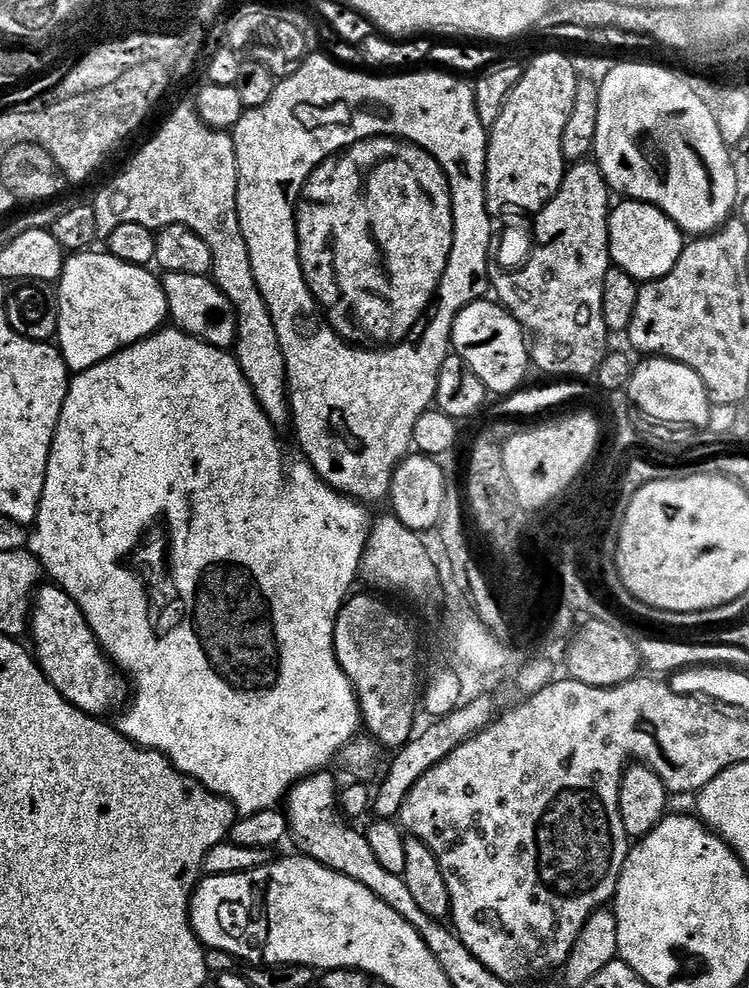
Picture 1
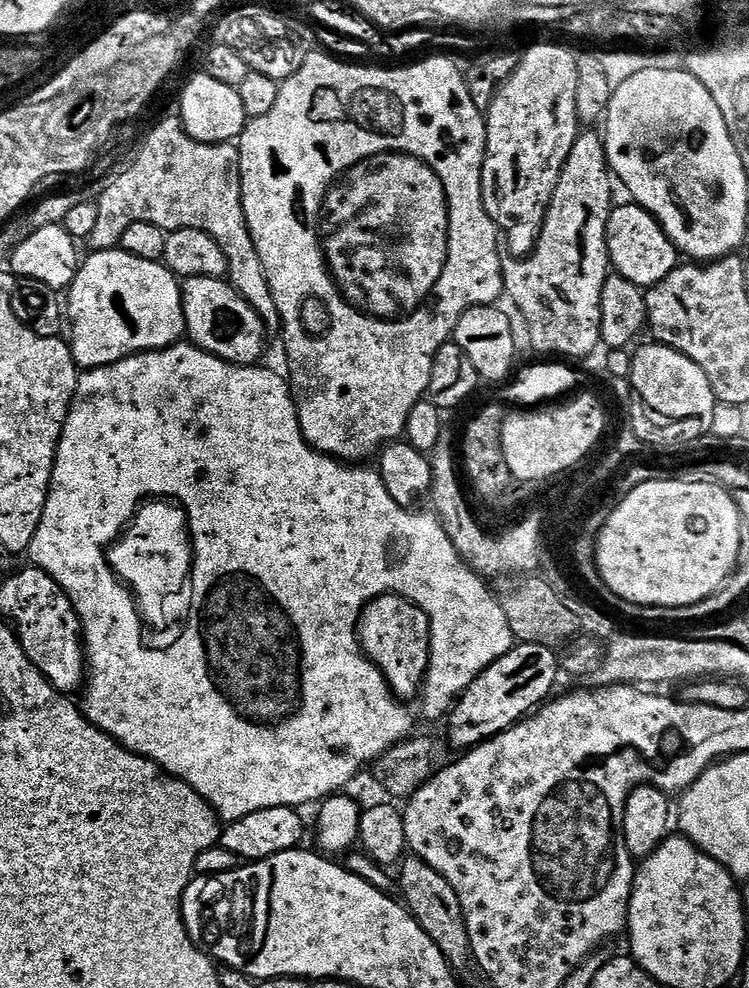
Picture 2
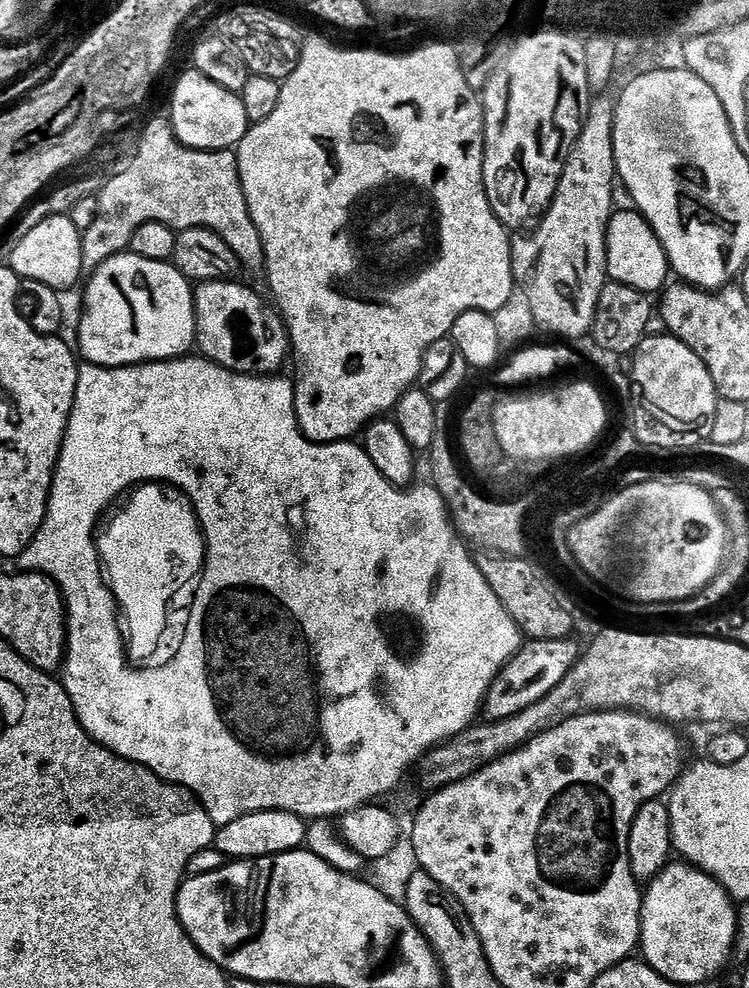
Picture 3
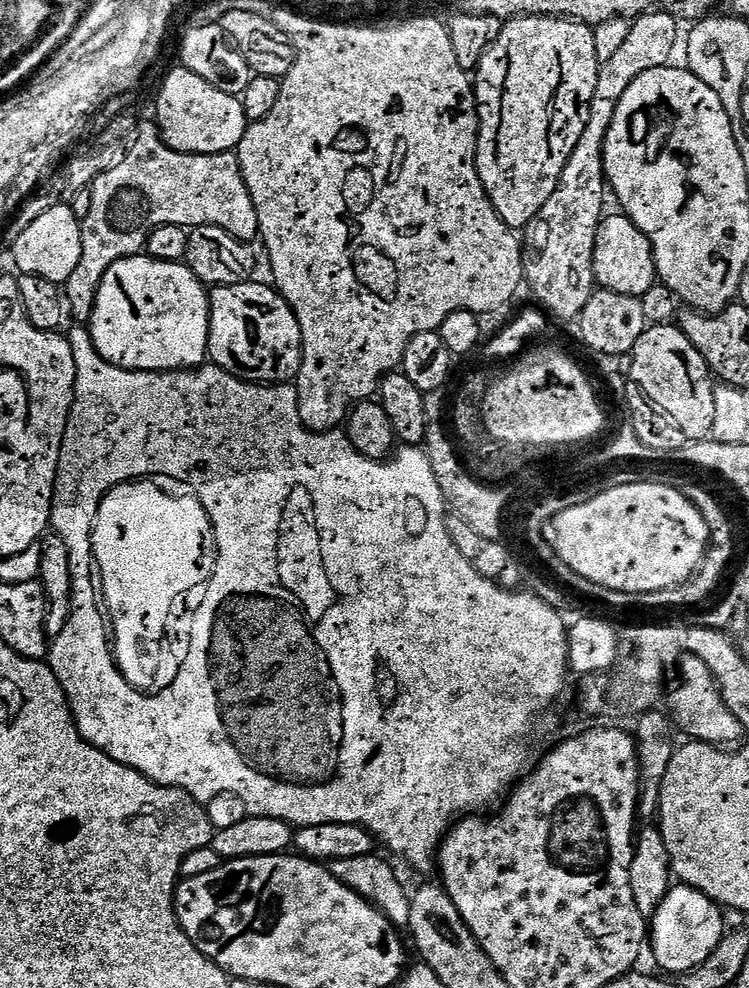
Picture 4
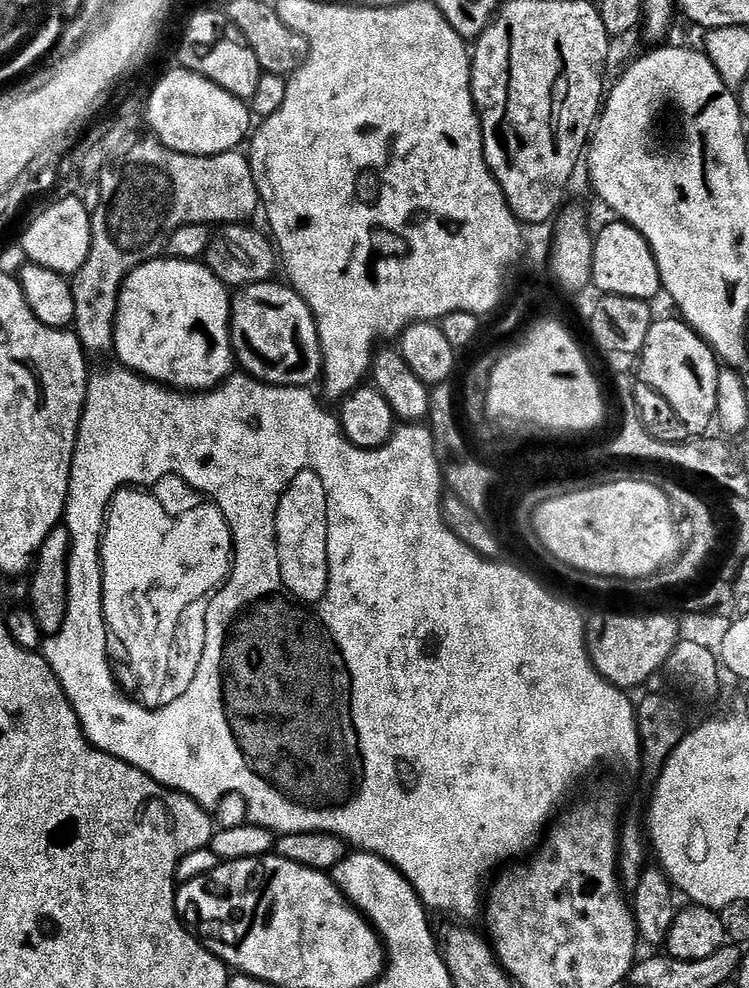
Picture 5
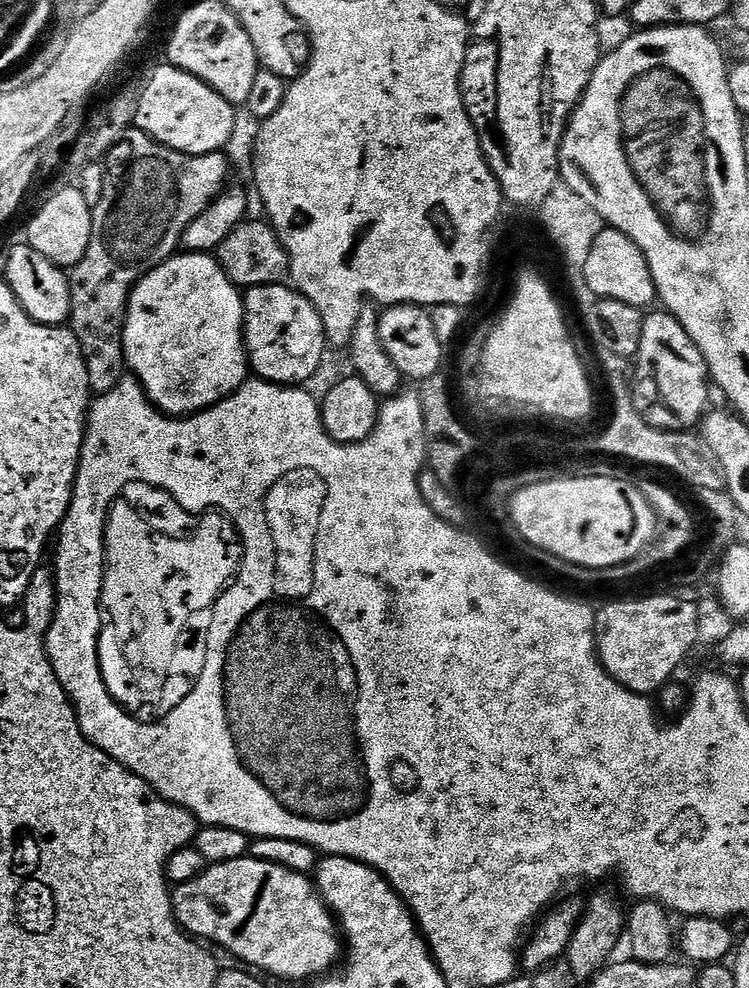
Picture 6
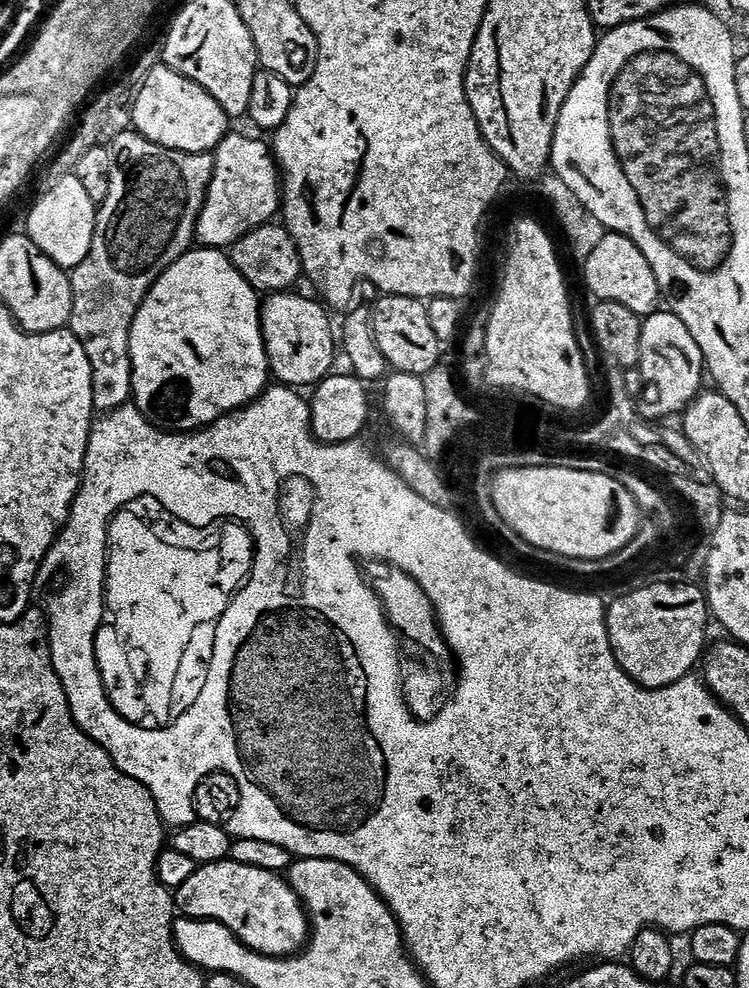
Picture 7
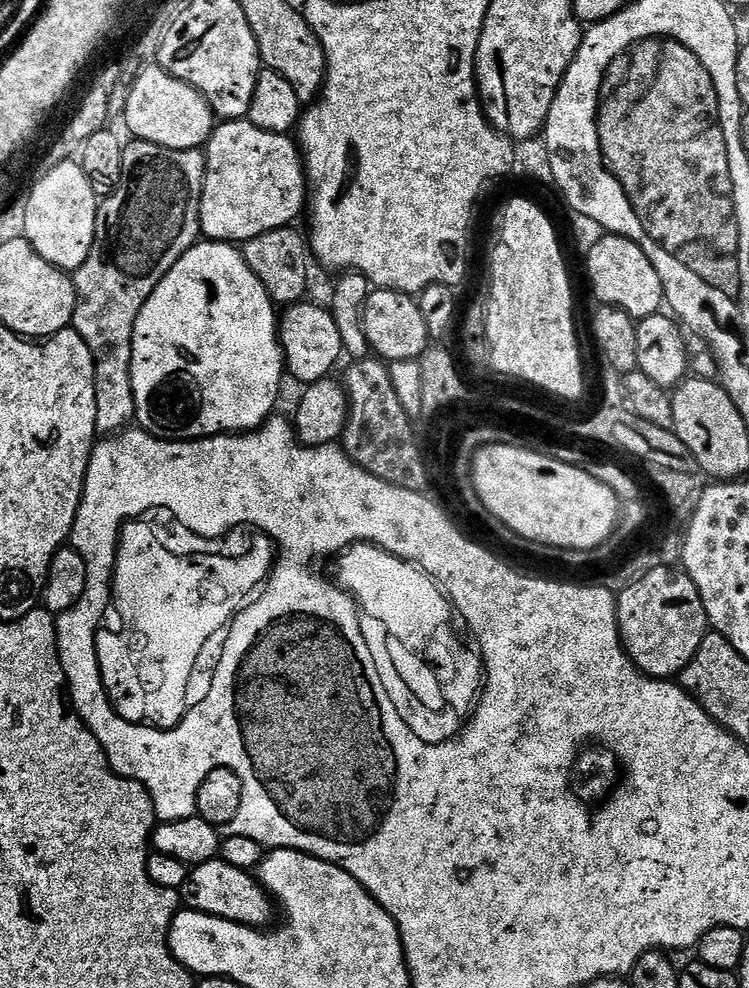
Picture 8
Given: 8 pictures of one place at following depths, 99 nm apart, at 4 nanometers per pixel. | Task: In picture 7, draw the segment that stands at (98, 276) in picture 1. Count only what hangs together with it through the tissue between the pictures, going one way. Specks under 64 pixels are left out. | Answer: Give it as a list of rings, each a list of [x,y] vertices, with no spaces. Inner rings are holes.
[[[203,246],[197,247],[195,250],[197,252],[188,252],[185,256],[177,255],[169,263],[168,269],[152,283],[152,289],[148,291],[147,298],[141,302],[140,309],[136,312],[130,334],[129,348],[132,359],[134,403],[147,420],[151,420],[156,427],[162,428],[166,432],[199,432],[201,428],[209,427],[218,418],[228,416],[231,412],[236,412],[239,408],[244,408],[252,401],[257,400],[260,393],[270,384],[268,356],[264,353],[264,341],[260,334],[261,301],[258,299],[256,289],[250,286],[250,282],[246,282],[246,278],[242,278],[242,274],[238,274],[231,259],[223,251]]]

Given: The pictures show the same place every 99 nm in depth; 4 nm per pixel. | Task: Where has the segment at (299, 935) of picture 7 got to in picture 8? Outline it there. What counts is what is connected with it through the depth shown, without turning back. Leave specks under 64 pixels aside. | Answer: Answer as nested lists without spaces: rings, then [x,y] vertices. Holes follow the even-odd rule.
[[[222,858],[195,865],[189,871],[182,889],[182,900],[191,911],[205,912],[251,928],[263,929],[273,923],[274,901],[263,883],[251,871],[230,866]]]

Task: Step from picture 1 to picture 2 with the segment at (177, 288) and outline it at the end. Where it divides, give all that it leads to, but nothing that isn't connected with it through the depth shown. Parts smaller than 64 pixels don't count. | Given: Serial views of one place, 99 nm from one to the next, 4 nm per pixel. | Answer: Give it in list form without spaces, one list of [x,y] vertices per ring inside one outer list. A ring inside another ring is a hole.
[[[187,277],[180,289],[186,336],[196,347],[222,358],[228,364],[256,366],[264,356],[264,323],[258,314],[232,289],[227,279]]]

